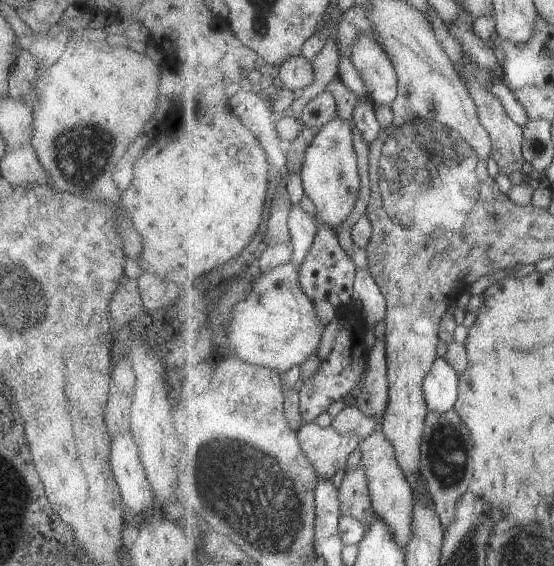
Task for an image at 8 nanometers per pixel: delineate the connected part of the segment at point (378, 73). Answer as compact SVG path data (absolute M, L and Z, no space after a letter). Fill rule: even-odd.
M359 35L350 59L374 104L391 108L399 94L399 77L382 46L374 38Z

